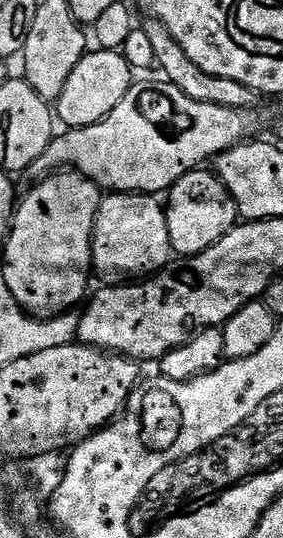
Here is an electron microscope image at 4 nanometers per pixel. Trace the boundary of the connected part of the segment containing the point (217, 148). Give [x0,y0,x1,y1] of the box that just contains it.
[26,81,263,196]

